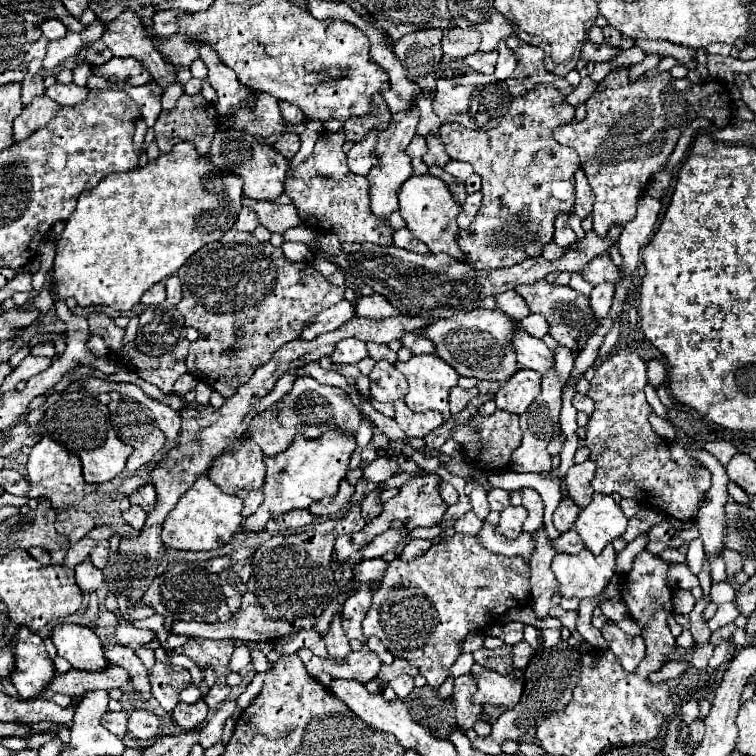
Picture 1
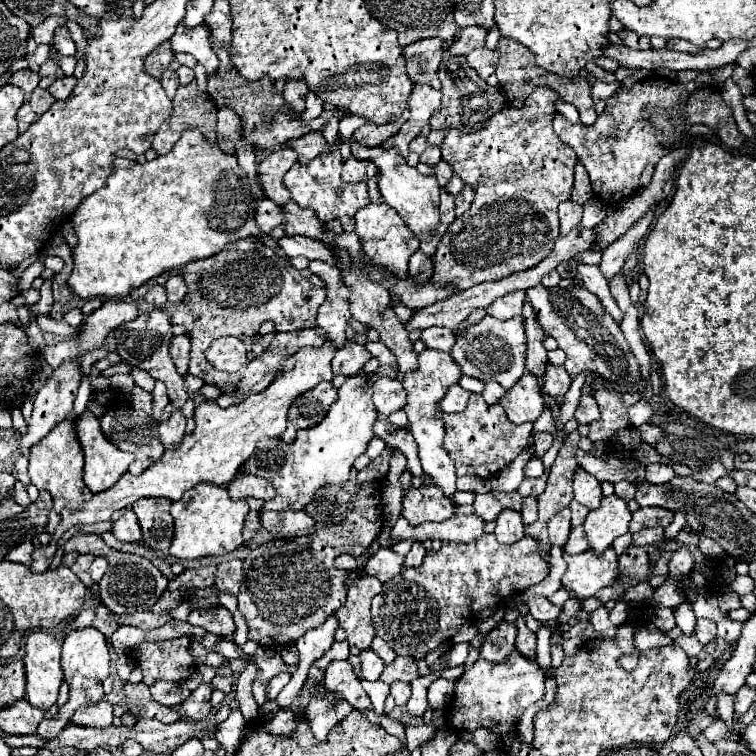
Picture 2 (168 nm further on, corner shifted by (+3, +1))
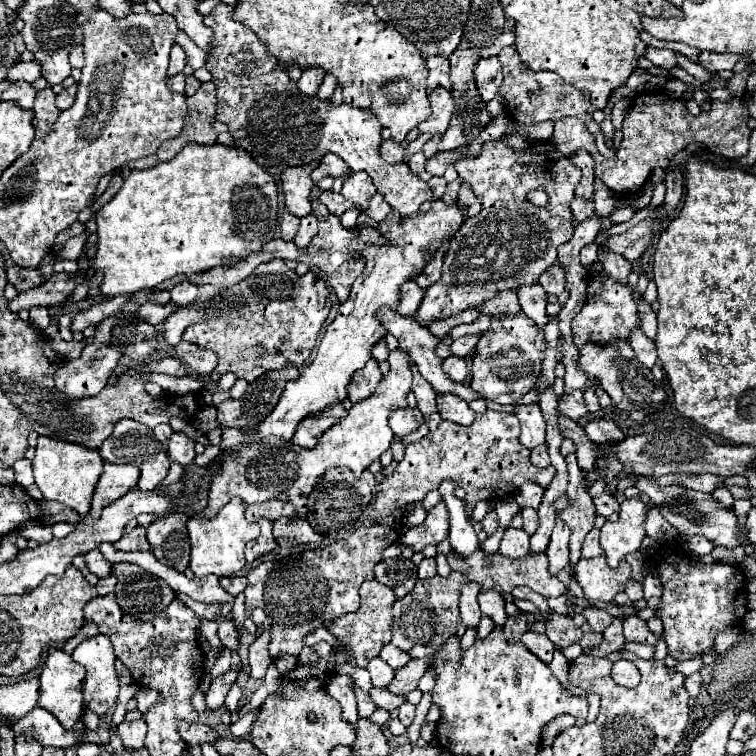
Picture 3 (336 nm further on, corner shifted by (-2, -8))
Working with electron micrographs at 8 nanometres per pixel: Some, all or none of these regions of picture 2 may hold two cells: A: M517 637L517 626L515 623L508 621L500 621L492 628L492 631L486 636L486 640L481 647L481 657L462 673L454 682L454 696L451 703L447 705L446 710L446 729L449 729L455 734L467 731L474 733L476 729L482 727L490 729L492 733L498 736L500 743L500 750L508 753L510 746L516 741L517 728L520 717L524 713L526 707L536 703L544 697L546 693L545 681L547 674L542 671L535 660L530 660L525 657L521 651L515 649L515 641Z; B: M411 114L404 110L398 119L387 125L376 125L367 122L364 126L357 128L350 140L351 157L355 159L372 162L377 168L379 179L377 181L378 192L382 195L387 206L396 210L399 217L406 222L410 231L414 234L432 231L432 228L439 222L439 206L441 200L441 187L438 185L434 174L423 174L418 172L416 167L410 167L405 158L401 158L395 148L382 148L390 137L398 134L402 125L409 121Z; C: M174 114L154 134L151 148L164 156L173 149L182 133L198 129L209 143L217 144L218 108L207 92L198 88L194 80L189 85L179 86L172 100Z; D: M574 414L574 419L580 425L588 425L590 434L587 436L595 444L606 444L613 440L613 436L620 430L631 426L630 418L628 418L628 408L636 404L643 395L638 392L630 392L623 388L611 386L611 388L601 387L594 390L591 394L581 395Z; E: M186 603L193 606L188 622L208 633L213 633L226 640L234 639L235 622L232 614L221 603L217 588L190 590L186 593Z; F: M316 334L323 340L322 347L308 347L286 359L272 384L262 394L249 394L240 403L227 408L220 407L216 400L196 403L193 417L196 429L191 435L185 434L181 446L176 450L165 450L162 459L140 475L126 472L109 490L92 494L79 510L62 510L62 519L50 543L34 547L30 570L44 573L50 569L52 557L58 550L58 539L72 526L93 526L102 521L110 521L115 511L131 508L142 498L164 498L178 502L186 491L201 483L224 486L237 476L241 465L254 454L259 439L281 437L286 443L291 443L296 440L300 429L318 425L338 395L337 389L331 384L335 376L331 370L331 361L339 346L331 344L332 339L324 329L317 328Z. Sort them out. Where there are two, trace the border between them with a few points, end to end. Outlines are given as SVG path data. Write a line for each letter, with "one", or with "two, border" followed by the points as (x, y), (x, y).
A: two, border (515, 649), (498, 662), (492, 662), (481, 657)
B: two, border (352, 139), (356, 139), (361, 144), (367, 146), (381, 147)
C: one
D: two, border (592, 393), (598, 405), (599, 416), (587, 424)
E: one
F: two, border (330, 382), (322, 380), (291, 403), (286, 415), (286, 427), (281, 436)

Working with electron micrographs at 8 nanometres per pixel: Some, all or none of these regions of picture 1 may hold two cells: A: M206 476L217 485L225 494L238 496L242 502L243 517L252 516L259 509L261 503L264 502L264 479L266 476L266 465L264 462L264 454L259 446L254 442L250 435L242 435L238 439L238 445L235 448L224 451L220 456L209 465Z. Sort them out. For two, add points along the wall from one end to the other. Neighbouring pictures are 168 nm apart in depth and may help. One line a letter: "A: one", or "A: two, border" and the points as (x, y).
A: two, border (262, 490), (242, 488), (236, 494)

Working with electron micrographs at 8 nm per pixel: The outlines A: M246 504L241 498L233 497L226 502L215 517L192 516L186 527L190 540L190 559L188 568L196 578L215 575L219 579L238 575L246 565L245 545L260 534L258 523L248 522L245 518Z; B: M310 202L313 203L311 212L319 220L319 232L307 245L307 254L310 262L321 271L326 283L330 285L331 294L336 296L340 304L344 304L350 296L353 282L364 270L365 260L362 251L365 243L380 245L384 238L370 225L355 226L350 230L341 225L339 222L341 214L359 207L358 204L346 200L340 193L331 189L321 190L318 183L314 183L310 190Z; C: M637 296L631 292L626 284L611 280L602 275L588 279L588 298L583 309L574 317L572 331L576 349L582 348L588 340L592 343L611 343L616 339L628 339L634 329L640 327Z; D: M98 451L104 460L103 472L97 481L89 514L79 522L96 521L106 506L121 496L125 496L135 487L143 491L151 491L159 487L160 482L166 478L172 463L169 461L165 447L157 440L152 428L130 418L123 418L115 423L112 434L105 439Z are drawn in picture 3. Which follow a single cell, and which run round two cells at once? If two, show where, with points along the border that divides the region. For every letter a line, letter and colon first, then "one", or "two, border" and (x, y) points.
A: one
B: two, border (313, 204), (318, 200), (338, 217)
C: one
D: two, border (104, 461), (118, 464), (132, 463), (139, 470), (137, 486)

